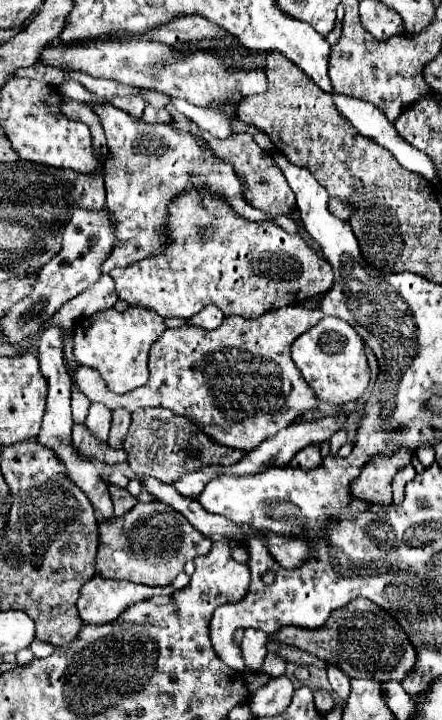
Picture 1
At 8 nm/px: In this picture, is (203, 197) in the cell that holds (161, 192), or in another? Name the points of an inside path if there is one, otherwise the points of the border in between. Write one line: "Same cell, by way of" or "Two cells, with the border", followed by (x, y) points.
Two cells, with the border (166, 221), (169, 203), (173, 202), (181, 192), (184, 192), (191, 186), (209, 187), (213, 192), (224, 196), (230, 205)

